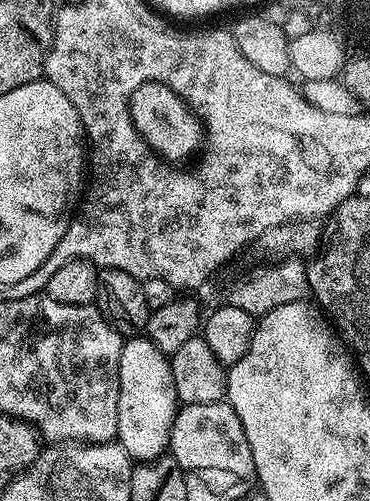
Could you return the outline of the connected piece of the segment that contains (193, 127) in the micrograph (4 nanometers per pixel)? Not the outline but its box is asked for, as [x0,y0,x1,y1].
[129,82,203,162]

